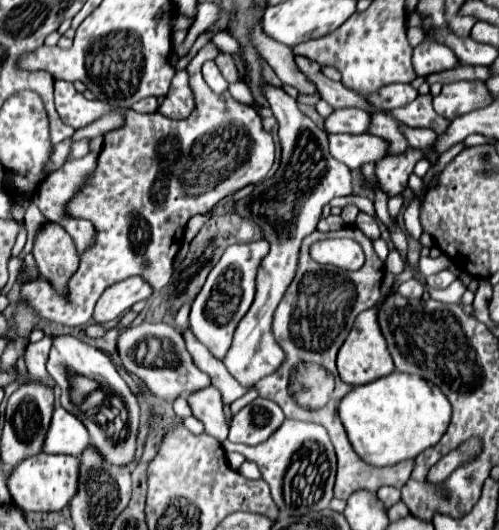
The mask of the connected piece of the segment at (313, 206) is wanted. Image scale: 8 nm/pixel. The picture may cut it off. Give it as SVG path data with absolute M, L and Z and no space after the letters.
M266 86L264 94L270 102L272 114L280 124L278 136L282 144L282 162L272 178L258 182L248 198L236 202L234 214L242 218L248 216L264 230L264 238L268 238L270 242L270 252L258 268L258 292L254 298L254 306L250 306L246 318L242 318L234 334L234 342L224 358L230 374L248 388L260 378L278 370L278 366L282 366L282 362L286 360L286 354L270 334L270 322L282 294L286 292L286 286L290 284L290 278L294 278L302 238L316 230L322 208L332 198L352 194L350 170L330 156L328 134L298 110L296 100L290 98L282 88Z

